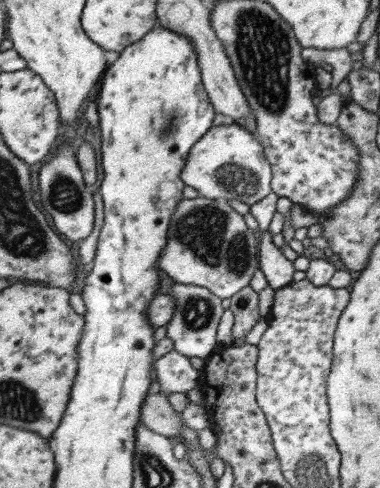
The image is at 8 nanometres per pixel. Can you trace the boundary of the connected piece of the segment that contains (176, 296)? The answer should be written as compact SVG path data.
M177 283L170 285L170 298L173 301L173 312L166 324L165 337L170 338L173 350L180 355L199 357L205 361L218 346L215 331L223 312L221 300L202 287Z

